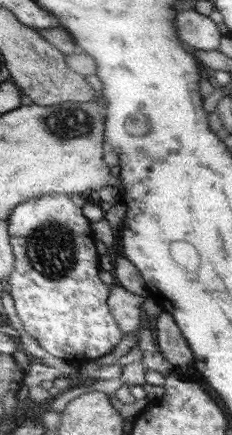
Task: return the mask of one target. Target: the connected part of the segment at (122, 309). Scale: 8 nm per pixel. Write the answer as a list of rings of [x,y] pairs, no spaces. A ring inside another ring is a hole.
[[[112,286],[109,292],[108,309],[111,310],[121,332],[136,332],[139,330],[139,310],[145,298],[128,293],[121,286]]]

